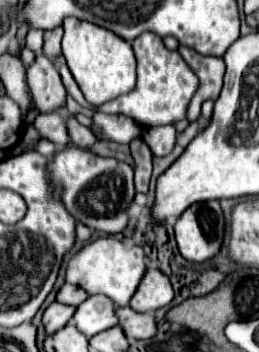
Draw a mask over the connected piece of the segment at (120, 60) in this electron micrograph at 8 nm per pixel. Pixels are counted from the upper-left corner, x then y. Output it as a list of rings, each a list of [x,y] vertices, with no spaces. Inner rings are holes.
[[[75,17],[63,19],[63,31],[63,55],[87,103],[97,107],[107,99],[129,93],[135,87],[135,55],[125,39],[115,35],[113,31]]]

